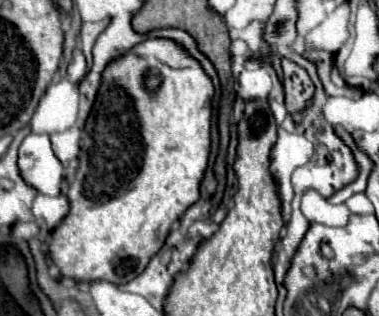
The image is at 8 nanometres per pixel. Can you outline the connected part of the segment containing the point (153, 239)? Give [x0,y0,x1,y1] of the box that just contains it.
[49,38,215,284]

